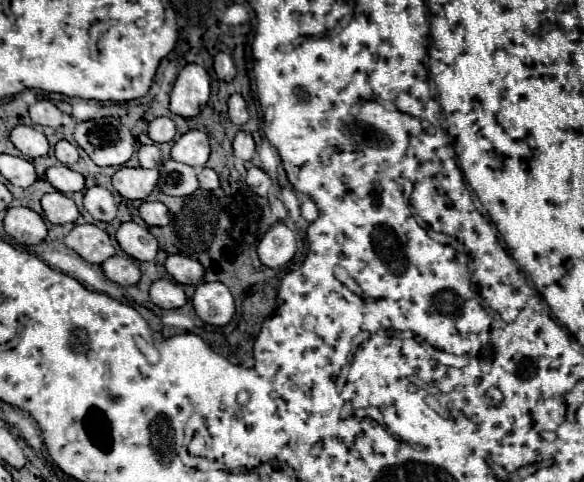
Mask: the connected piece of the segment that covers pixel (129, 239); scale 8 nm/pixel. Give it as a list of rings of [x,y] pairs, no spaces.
[[[124,222],[116,232],[116,240],[118,240],[120,248],[136,260],[154,260],[156,258],[158,242],[148,232],[146,226],[140,226],[136,222]]]

